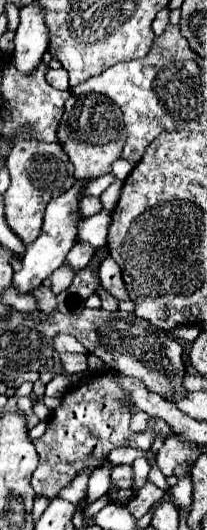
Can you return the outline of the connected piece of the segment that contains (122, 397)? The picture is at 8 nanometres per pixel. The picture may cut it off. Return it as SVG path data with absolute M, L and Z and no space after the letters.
M98 373L92 375L90 381L70 387L66 395L62 397L62 403L58 409L54 409L52 417L48 419L46 433L34 441L36 451L40 455L40 463L32 475L32 487L36 497L54 499L58 491L78 475L84 467L100 467L104 455L108 455L116 447L152 447L154 439L170 437L174 435L172 427L160 419L150 417L150 425L142 433L134 433L130 429L132 419L132 399L126 389L120 387L118 377L114 373Z

